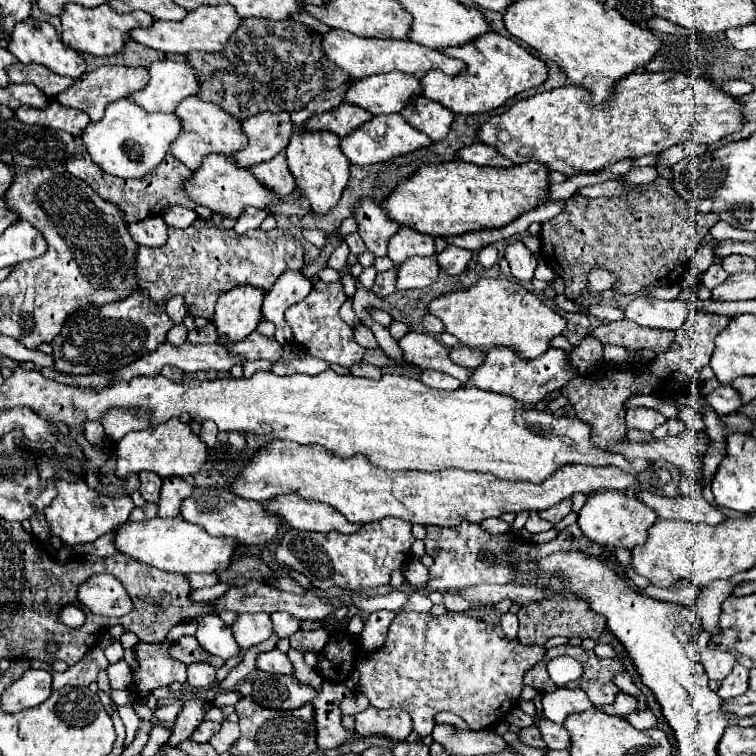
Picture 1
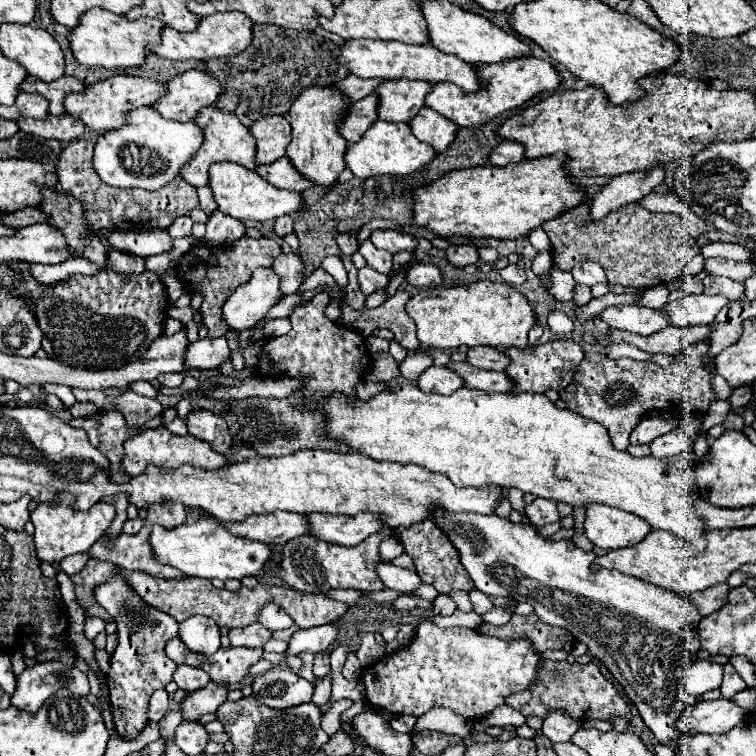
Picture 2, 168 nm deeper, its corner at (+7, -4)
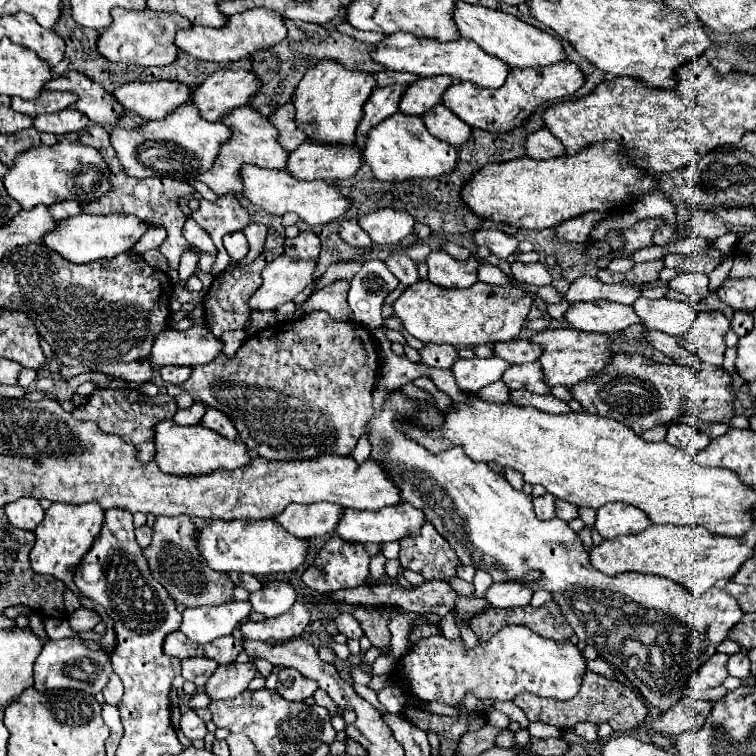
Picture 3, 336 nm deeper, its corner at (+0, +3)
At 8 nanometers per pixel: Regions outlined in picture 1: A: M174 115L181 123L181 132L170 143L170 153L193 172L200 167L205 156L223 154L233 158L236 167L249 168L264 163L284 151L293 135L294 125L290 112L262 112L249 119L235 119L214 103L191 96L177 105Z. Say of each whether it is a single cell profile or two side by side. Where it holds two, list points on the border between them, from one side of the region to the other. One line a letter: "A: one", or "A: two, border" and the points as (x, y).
A: two, border (240, 122), (239, 125), (245, 135), (246, 143), (242, 148), (234, 150), (227, 155)

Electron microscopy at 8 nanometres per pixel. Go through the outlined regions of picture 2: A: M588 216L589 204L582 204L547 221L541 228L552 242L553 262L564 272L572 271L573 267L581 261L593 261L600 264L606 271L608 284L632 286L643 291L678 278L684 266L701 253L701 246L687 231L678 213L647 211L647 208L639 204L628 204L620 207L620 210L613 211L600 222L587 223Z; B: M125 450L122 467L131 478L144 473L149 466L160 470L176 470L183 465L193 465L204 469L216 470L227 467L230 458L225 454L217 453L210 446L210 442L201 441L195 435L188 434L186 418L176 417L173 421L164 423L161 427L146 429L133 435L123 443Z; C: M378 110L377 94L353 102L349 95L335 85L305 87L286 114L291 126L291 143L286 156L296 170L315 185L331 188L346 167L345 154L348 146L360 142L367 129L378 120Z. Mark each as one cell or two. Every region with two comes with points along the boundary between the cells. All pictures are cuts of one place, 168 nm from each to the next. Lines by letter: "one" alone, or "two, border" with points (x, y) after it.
A: one
B: two, border (163, 426), (175, 434), (187, 434)
C: two, border (352, 101), (338, 128), (339, 134), (348, 145)

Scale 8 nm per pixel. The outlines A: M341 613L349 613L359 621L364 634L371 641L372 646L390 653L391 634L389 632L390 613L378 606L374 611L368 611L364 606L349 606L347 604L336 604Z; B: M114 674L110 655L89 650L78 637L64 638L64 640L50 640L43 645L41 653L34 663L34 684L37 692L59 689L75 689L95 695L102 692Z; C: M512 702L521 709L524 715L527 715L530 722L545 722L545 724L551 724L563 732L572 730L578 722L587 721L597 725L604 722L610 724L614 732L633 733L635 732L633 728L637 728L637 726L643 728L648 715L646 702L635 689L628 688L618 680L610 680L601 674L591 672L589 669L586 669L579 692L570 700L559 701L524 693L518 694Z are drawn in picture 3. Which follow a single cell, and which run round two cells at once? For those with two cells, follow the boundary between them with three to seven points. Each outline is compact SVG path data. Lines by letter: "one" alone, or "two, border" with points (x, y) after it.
A: one
B: one
C: one

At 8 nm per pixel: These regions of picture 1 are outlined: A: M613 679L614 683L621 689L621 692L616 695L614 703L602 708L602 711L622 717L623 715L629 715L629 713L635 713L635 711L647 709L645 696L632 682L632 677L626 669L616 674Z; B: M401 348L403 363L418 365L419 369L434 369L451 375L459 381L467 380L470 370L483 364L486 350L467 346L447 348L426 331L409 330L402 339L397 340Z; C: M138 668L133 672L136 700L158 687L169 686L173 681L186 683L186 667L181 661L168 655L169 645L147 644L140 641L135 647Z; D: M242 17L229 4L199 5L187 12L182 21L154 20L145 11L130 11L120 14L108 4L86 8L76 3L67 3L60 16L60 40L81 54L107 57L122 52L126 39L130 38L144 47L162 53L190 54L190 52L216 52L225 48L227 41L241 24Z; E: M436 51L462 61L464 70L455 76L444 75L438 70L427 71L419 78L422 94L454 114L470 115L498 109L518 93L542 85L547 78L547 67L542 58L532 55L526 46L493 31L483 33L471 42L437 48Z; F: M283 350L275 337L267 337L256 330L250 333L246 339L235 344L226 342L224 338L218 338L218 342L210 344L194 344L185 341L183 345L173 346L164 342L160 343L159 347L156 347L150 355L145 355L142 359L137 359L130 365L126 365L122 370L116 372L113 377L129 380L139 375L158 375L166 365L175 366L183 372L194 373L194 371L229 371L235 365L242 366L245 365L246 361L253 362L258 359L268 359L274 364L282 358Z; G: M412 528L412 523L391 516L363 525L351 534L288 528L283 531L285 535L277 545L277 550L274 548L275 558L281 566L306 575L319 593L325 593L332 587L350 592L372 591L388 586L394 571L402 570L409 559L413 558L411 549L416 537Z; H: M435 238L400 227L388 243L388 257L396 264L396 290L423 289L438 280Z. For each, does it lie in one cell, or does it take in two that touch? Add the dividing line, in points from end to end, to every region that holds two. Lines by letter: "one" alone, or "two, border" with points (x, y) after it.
A: two, border (621, 691), (632, 693), (638, 699), (636, 705), (638, 710)
B: two, border (448, 348), (447, 357), (456, 365), (464, 366), (469, 370)
C: one
D: two, border (154, 20), (149, 26), (133, 28), (129, 32), (130, 37)
E: one
F: two, border (218, 342), (230, 352), (235, 355), (241, 355), (246, 360)
G: one
H: two, border (434, 257), (415, 255), (405, 259), (396, 266)

